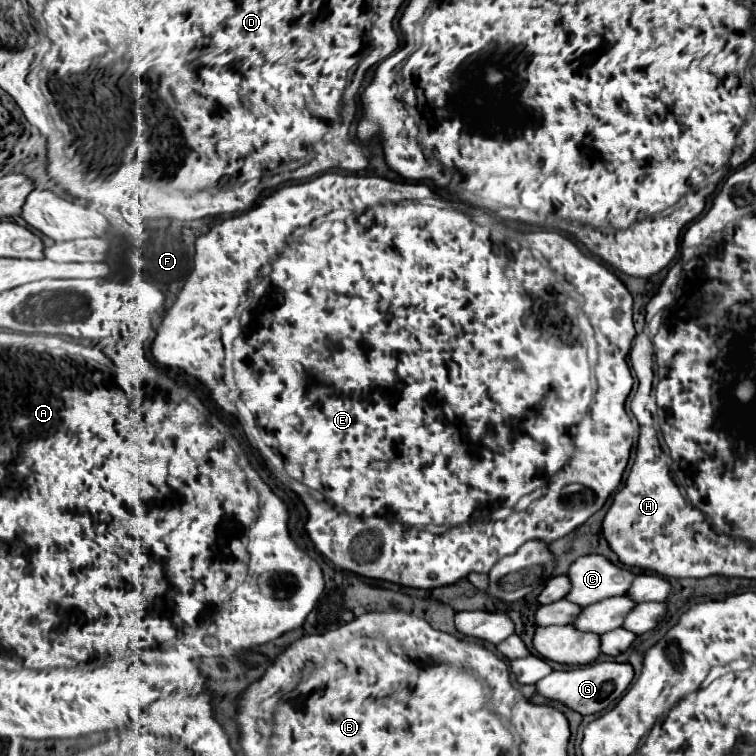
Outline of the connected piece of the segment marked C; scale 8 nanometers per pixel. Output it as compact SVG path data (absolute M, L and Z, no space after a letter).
M587 554L577 558L571 564L567 576L571 590L565 600L583 608L599 600L625 594L635 578L627 568L611 564L601 554Z

